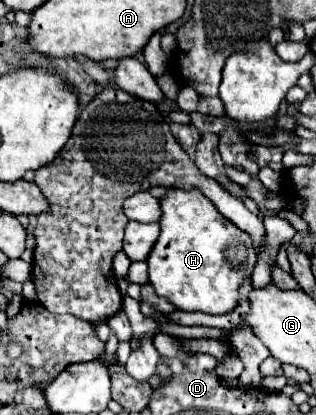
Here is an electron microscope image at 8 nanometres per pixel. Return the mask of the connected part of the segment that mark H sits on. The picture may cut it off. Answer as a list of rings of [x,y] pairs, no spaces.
[[[168,189],[168,195],[160,199],[160,207],[160,237],[158,243],[152,247],[146,263],[148,279],[156,293],[168,297],[172,305],[180,309],[168,315],[168,319],[180,325],[210,325],[220,329],[228,329],[238,323],[244,325],[244,317],[250,310],[250,275],[256,265],[256,249],[252,247],[252,239],[248,239],[248,233],[232,227],[232,223],[228,223],[224,215],[216,211],[212,201],[200,195],[200,191]]]

